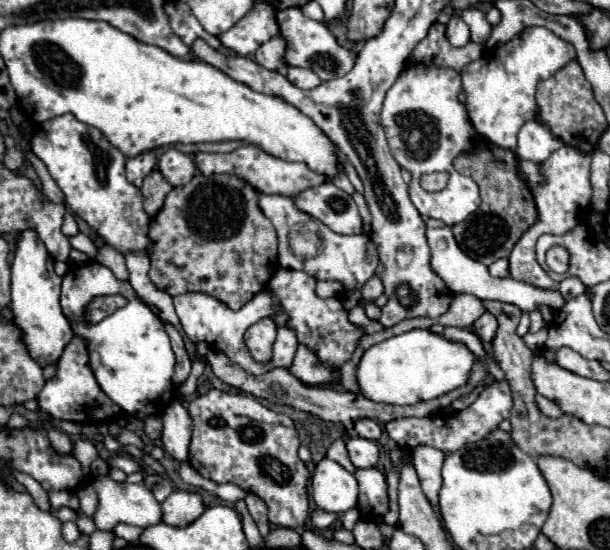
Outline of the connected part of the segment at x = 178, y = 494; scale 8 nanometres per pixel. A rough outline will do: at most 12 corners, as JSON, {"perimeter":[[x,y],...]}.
{"perimeter":[[176,490],[162,504],[162,522],[184,528],[204,512],[196,492]]}

